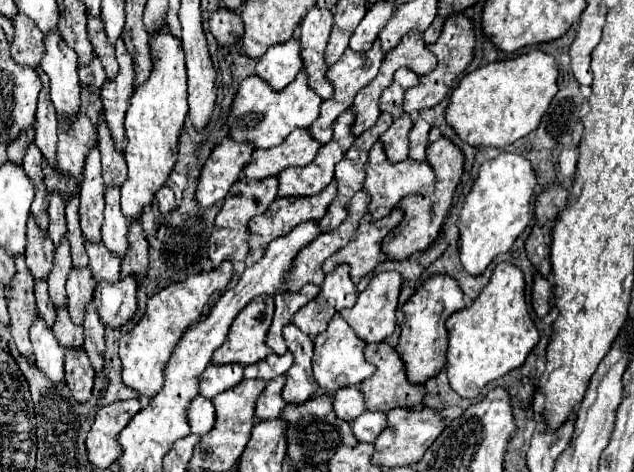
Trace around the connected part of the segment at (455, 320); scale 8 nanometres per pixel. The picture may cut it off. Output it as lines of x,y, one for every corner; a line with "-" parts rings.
500,262
474,304
454,312
446,320
450,340
446,364
448,380
462,398
476,398
488,382
522,366
526,356
538,344
540,336
528,312
524,286
524,272
510,262

